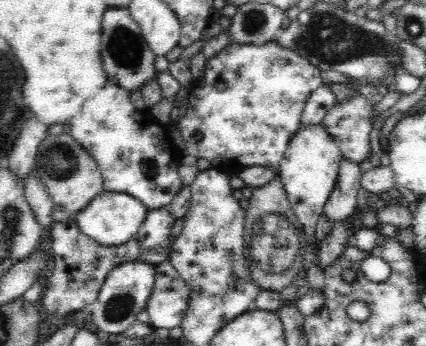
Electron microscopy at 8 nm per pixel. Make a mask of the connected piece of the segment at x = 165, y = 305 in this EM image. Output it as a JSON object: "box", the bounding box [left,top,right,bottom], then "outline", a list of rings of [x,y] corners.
{"box":[145,260,191,329],"outline":[[[169,260],[155,267],[157,276],[145,311],[154,329],[175,328],[180,326],[187,314],[191,290],[188,290],[187,281],[179,276]]]}

